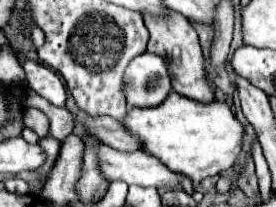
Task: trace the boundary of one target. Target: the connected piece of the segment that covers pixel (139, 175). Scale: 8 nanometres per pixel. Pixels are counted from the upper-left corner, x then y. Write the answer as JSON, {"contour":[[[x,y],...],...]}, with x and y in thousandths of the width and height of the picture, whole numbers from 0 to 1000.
{"contour":[[[344,696],[351,754],[359,754],[359,802],[366,831],[388,870],[446,870],[460,889],[496,889],[496,899],[562,899],[562,908],[598,908],[598,899],[663,899],[685,908],[692,870],[678,850],[634,841],[605,821],[569,763],[547,763],[547,744],[525,734],[431,734],[409,725],[380,696]]]}

